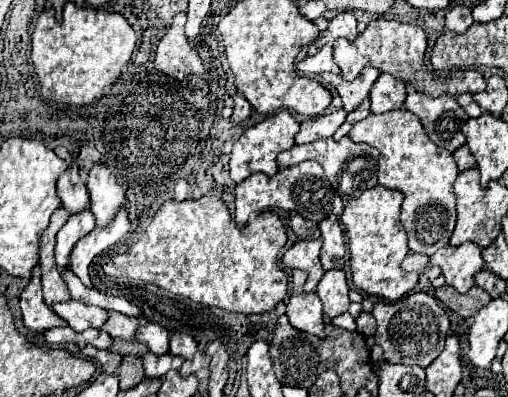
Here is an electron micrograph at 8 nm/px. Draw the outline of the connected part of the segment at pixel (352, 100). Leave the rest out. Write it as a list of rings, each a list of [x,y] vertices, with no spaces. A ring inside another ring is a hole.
[[[365,67],[361,71],[361,75],[353,81],[345,81],[341,75],[333,75],[333,73],[325,73],[323,79],[329,87],[333,87],[341,101],[343,101],[343,109],[349,113],[353,109],[357,109],[357,105],[369,95],[369,89],[373,87],[375,79],[381,75],[381,71],[377,67]]]

